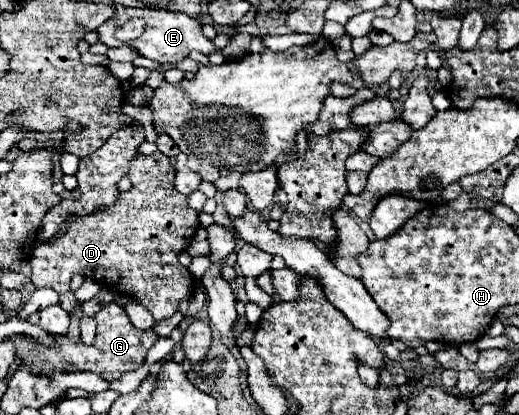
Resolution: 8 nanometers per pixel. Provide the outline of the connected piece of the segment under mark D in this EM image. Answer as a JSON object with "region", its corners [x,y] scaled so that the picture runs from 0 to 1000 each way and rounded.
{"region":[[[310,369],[268,373],[260,383],[260,398],[252,398],[249,431],[256,441],[252,460],[233,470],[222,484],[222,494],[214,494],[202,508],[164,520],[133,520],[125,566],[118,576],[110,576],[102,590],[75,586],[60,600],[56,614],[56,629],[64,639],[60,677],[67,692],[98,692],[110,706],[125,706],[133,701],[137,667],[156,658],[164,667],[179,667],[202,696],[252,711],[295,754],[299,773],[310,773],[333,764],[345,745],[345,725],[356,720],[360,711],[368,716],[376,701],[376,677],[364,648],[345,634],[345,610],[353,610],[356,595],[372,581],[372,566],[383,542],[383,513],[360,494],[360,470],[337,455],[333,407],[326,398],[326,383],[314,378]]]}

